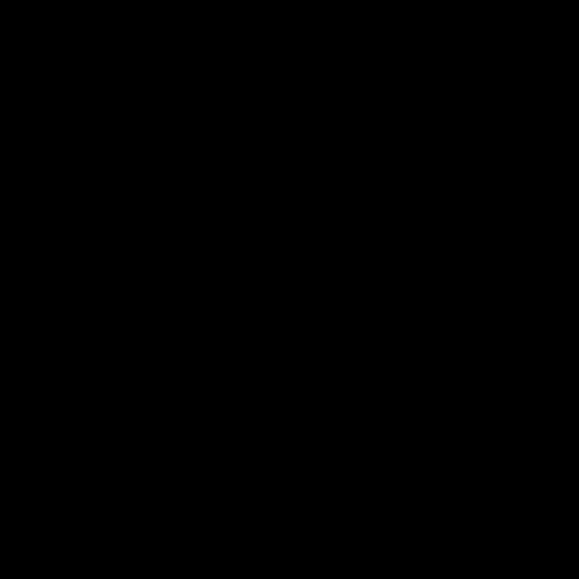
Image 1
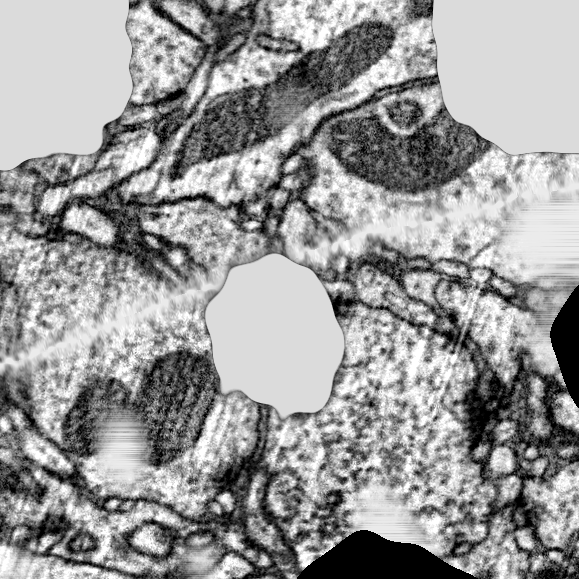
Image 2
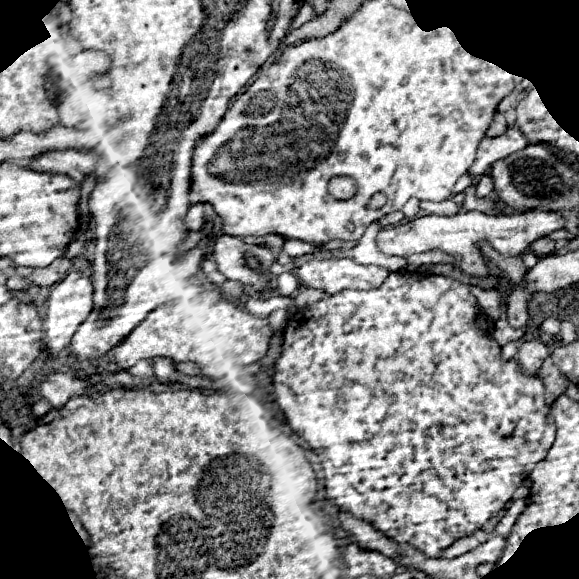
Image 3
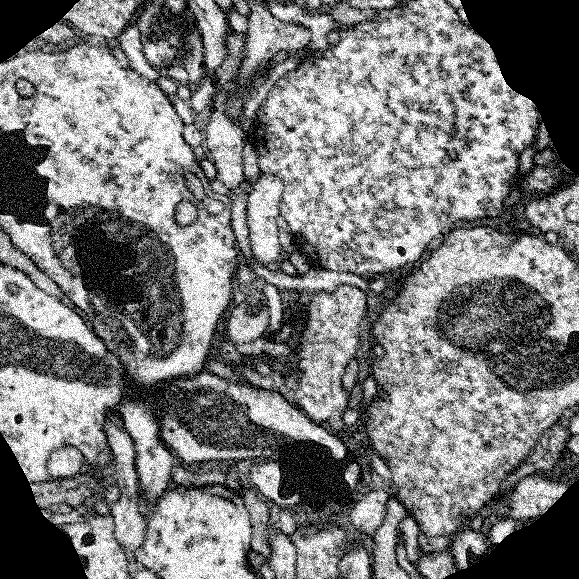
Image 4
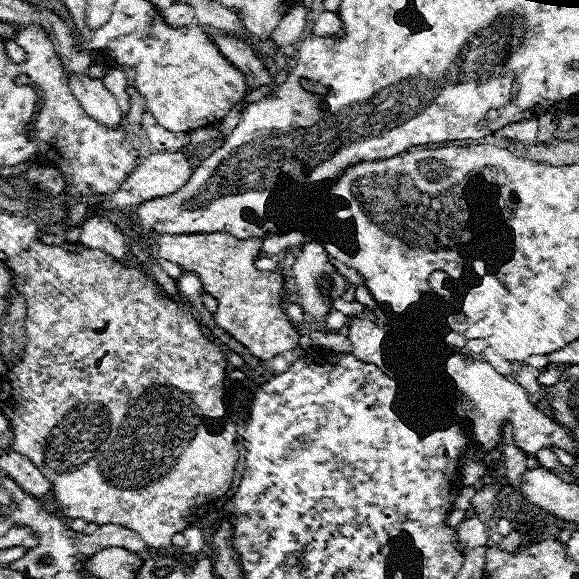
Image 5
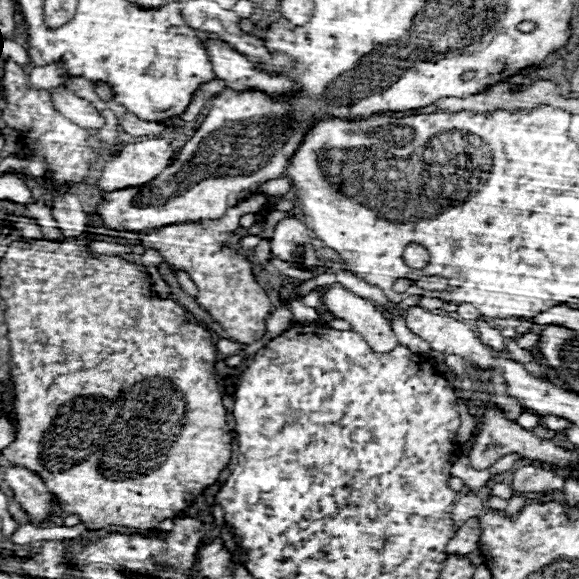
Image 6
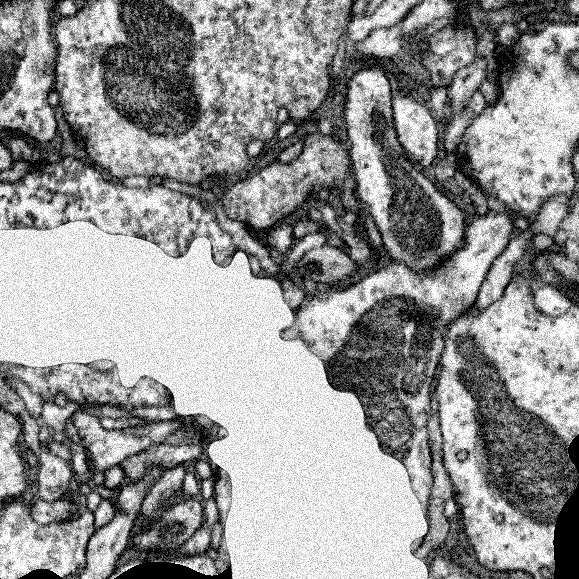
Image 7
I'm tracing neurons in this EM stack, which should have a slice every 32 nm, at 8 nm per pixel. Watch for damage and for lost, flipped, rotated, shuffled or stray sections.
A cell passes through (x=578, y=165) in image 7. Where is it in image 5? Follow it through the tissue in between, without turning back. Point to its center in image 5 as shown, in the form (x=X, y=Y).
(x=179, y=15)

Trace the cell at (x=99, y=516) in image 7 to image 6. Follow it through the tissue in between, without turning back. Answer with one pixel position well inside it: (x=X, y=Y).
(x=555, y=423)

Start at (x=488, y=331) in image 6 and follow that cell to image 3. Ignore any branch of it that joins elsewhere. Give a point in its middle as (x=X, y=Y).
(x=448, y=208)

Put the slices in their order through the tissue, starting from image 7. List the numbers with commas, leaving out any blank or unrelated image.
7, 4, 6, 3, 5, 2

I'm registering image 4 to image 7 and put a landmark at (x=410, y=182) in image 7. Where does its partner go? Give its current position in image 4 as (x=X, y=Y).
(x=247, y=440)

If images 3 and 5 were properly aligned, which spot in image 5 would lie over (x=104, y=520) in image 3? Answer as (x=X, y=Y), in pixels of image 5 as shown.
(x=46, y=360)

